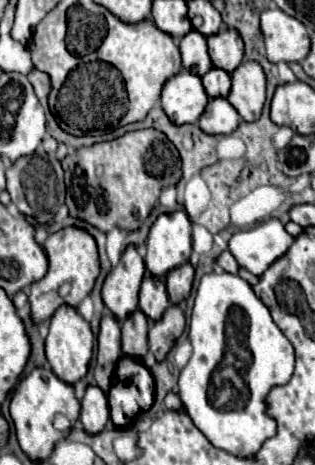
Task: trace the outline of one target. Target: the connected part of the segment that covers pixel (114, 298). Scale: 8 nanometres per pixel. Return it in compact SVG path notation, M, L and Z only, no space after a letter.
M132 246L126 248L120 264L110 270L102 286L102 300L118 320L126 320L126 316L130 316L134 308L138 308L138 292L144 270L144 262Z

